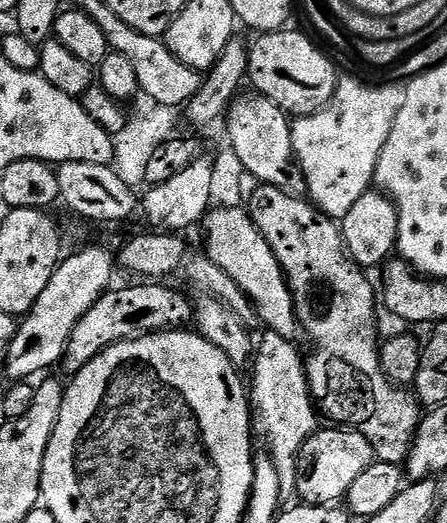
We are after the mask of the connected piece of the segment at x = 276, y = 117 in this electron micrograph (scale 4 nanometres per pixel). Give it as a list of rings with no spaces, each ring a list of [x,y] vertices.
[[[248,92],[237,97],[228,107],[227,145],[238,154],[244,165],[244,173],[256,177],[257,183],[273,186],[282,192],[303,198],[308,194],[308,185],[300,167],[294,164],[292,153],[292,122],[278,104],[274,104],[263,94]]]

